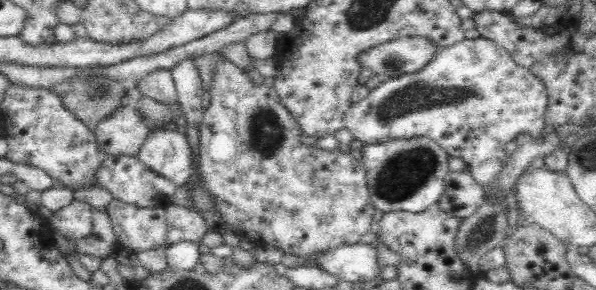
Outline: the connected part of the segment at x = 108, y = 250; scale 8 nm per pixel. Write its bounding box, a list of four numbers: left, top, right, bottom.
[76,208,117,259]

